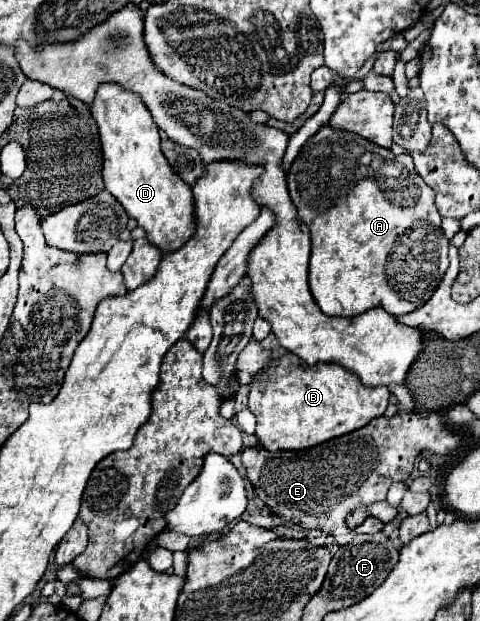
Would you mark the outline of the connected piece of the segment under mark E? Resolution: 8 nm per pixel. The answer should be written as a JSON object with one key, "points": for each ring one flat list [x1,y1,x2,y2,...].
{"points":[[402,411,394,419,400,421,400,425,390,425,392,419,376,417,362,429,306,451,268,451,264,447,250,447,240,453,242,465,256,495,270,513,304,529,322,529,324,533,330,533,338,545,346,545,360,533,378,533,384,527,378,519,368,517,362,525,350,529,346,517,354,509,384,501,394,481,408,479,414,459,422,451,446,455,456,449,464,437,462,431,448,429,440,413,420,417,418,413]]}

